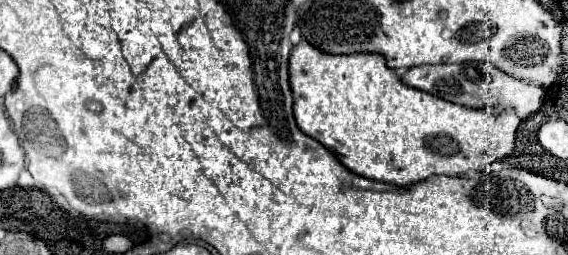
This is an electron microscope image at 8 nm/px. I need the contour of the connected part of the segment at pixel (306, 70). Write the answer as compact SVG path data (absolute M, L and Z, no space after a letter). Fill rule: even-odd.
M301 41L291 51L289 81L299 129L333 151L351 173L367 179L409 187L425 181L429 175L463 177L469 171L483 171L493 161L509 157L515 149L515 127L519 127L519 117L513 109L495 115L487 109L469 109L427 95L425 91L415 91L401 83L381 55L323 55L307 41Z

